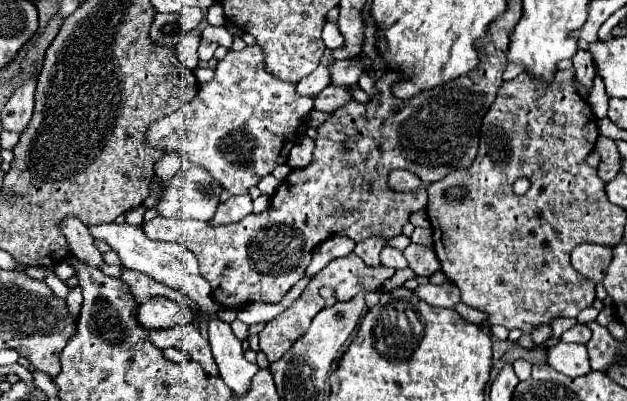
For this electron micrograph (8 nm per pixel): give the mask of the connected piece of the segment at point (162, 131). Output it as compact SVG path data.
M252 45L242 51L228 51L226 57L218 63L214 79L210 83L200 85L192 103L182 105L176 113L162 117L148 127L146 143L166 153L178 153L184 161L196 163L198 167L206 169L210 177L218 181L222 189L230 195L244 195L250 187L258 185L264 175L272 173L274 167L284 165L288 161L288 153L300 135L298 125L304 123L304 117L312 109L314 97L302 97L296 93L294 83L286 83L270 75L266 71L262 49L258 45Z

